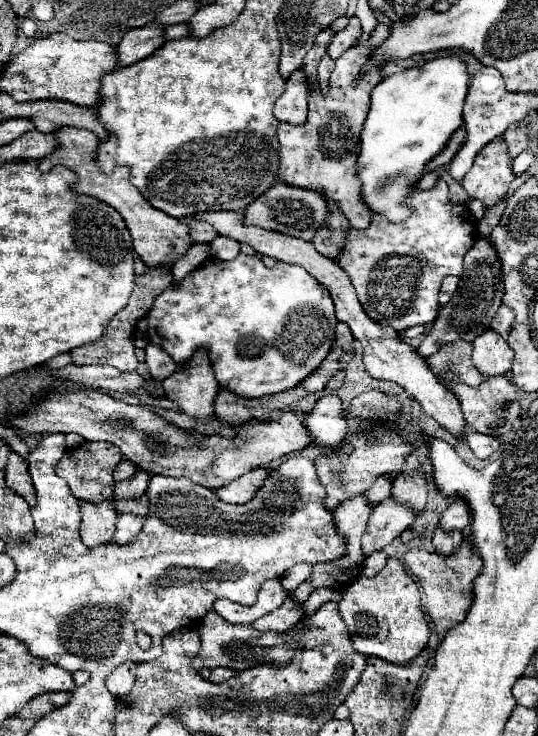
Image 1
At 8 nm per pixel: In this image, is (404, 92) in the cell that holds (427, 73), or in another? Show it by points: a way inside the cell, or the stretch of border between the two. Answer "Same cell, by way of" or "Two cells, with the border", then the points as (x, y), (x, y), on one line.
Same cell, by way of (417, 87)

